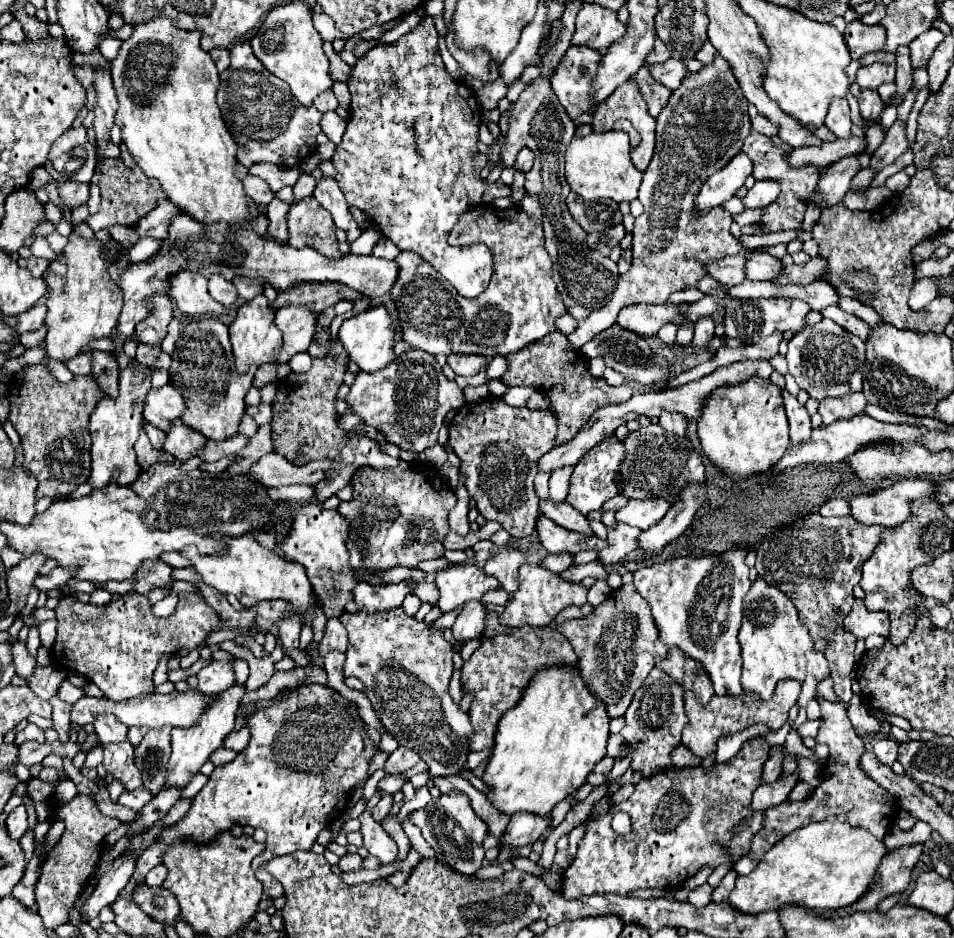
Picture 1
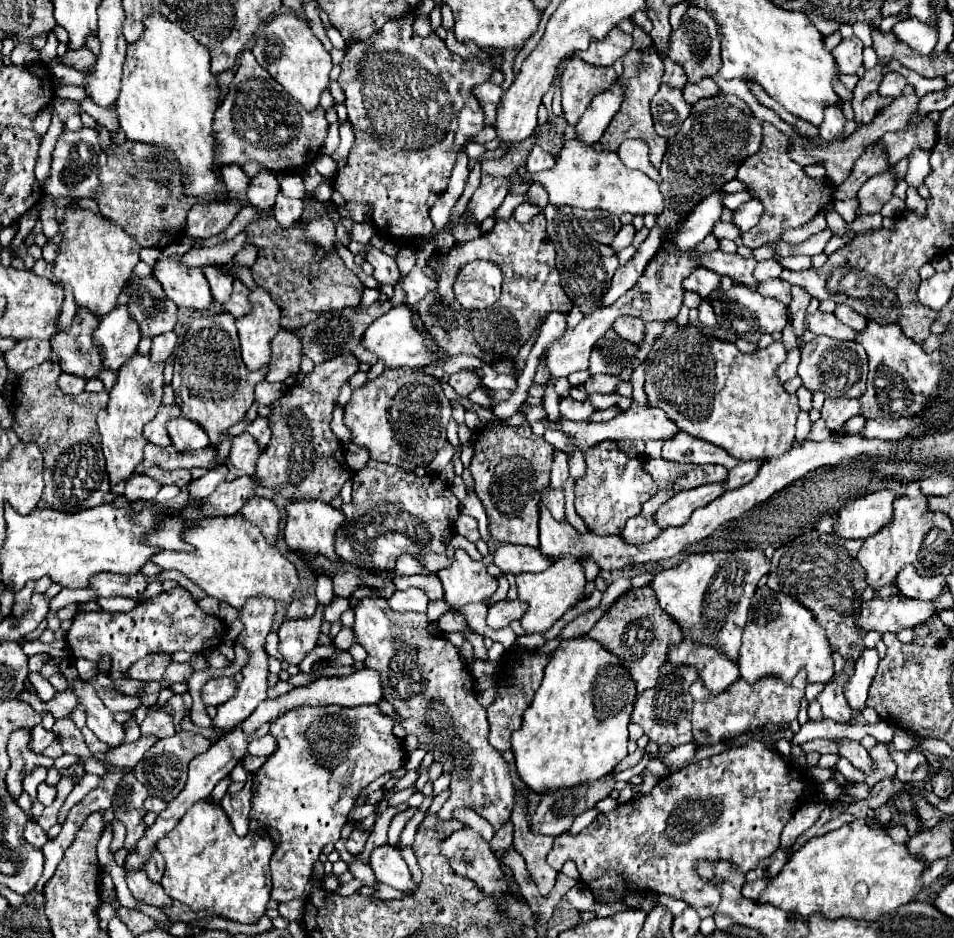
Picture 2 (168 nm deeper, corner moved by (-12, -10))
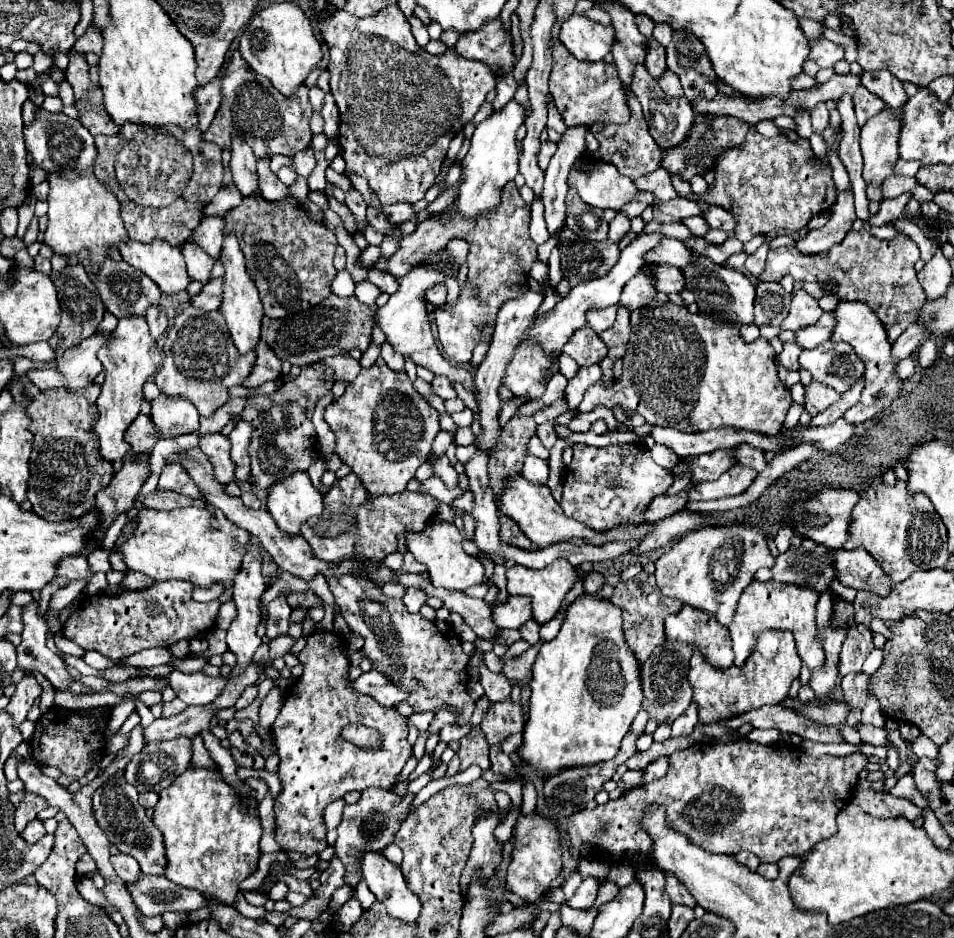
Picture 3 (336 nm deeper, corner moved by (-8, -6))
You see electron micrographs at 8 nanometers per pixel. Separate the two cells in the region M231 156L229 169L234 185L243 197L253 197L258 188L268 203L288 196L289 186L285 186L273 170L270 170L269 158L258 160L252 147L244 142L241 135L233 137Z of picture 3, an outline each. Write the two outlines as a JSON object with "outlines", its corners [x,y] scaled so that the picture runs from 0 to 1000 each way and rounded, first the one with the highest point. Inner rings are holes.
{"outlines":[[[[246,144],[243,149],[240,180],[243,183],[245,197],[254,209],[266,209],[270,205],[271,190],[269,184],[270,170],[264,157],[256,151],[253,144]]],[[[282,168],[270,171],[269,184],[274,208],[281,216],[302,209],[303,198],[299,198],[286,181],[283,181]]]]}

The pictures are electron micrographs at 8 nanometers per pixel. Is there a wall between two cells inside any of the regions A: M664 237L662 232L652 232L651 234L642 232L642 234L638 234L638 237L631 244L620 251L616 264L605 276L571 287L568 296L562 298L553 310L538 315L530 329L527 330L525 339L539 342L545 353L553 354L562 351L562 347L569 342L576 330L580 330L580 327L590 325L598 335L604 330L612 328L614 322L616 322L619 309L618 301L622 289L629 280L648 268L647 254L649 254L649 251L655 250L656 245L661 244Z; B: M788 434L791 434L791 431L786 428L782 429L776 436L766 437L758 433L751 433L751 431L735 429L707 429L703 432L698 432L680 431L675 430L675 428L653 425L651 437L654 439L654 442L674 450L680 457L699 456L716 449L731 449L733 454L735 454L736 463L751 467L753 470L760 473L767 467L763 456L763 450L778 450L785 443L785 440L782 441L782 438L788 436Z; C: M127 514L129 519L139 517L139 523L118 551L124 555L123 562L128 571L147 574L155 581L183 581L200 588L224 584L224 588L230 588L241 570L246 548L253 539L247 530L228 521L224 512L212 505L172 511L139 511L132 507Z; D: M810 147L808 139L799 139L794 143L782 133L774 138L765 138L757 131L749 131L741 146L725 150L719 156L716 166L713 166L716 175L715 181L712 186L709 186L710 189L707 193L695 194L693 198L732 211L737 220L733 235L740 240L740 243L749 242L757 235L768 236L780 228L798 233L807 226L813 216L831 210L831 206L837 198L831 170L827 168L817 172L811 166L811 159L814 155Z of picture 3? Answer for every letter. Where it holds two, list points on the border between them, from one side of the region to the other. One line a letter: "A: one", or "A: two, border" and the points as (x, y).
A: two, border (617, 305), (608, 305), (599, 309), (592, 308), (586, 314), (588, 324)
B: two, border (730, 448), (740, 442), (745, 442), (762, 450)
C: one
D: one

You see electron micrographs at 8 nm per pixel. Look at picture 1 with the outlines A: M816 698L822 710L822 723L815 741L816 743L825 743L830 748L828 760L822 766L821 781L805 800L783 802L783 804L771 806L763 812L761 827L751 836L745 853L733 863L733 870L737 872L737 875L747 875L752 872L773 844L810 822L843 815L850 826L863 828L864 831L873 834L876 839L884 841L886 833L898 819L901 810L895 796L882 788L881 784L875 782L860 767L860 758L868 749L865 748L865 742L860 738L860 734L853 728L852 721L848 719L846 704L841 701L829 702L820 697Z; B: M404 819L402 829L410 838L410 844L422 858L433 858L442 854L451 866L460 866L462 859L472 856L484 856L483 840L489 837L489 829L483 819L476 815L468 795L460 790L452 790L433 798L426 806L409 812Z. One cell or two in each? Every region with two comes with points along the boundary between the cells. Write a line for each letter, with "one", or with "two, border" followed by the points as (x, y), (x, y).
A: one
B: two, border (409, 817), (420, 830), (423, 839), (435, 851), (436, 855)

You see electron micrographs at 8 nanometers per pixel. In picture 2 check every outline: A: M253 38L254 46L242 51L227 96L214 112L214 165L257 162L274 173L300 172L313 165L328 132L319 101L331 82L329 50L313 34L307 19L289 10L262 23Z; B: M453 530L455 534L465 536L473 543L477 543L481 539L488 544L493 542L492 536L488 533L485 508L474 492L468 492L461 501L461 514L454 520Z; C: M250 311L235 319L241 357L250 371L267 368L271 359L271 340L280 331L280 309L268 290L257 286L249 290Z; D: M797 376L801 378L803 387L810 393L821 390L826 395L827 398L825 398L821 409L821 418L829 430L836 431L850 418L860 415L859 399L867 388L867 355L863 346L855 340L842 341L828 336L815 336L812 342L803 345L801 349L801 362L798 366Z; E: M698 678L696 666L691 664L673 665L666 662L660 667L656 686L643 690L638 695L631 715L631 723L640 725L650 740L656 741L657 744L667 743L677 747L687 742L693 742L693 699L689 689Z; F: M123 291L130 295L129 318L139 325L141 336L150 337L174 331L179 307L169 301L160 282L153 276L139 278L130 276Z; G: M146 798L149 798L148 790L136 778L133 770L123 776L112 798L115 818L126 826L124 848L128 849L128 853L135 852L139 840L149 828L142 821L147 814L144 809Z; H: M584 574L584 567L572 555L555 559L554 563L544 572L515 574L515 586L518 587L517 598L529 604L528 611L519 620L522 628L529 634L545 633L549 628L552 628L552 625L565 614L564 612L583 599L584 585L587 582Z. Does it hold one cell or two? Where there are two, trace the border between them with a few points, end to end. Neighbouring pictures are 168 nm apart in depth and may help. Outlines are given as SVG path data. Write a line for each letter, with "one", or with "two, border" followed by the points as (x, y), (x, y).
A: two, border (251, 50), (250, 52), (257, 62), (306, 110), (314, 109), (318, 104)
B: two, border (461, 513), (469, 514), (475, 520), (481, 538)
C: one
D: two, border (827, 397), (842, 396), (858, 399)
E: one
F: one
G: one
H: one

